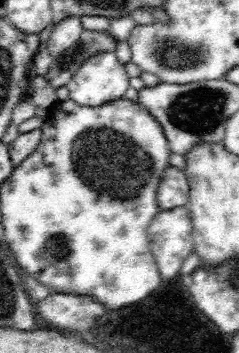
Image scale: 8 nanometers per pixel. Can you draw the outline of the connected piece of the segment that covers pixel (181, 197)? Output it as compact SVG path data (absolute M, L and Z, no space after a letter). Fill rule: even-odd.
M169 165L165 169L164 177L161 179L157 191L157 202L161 211L186 207L189 193L189 181L185 173L177 167Z

